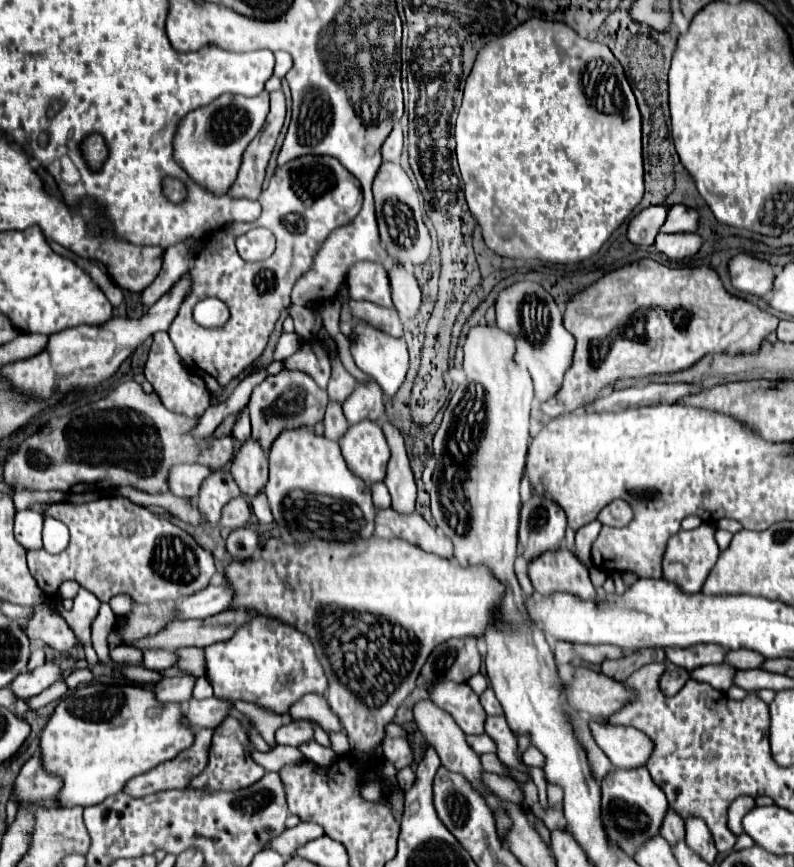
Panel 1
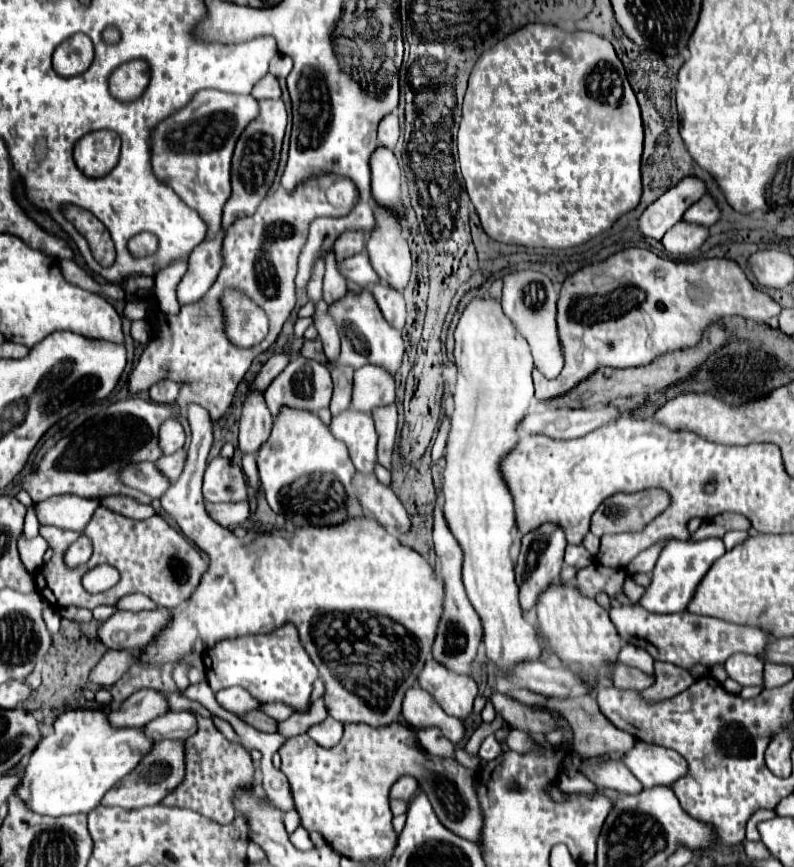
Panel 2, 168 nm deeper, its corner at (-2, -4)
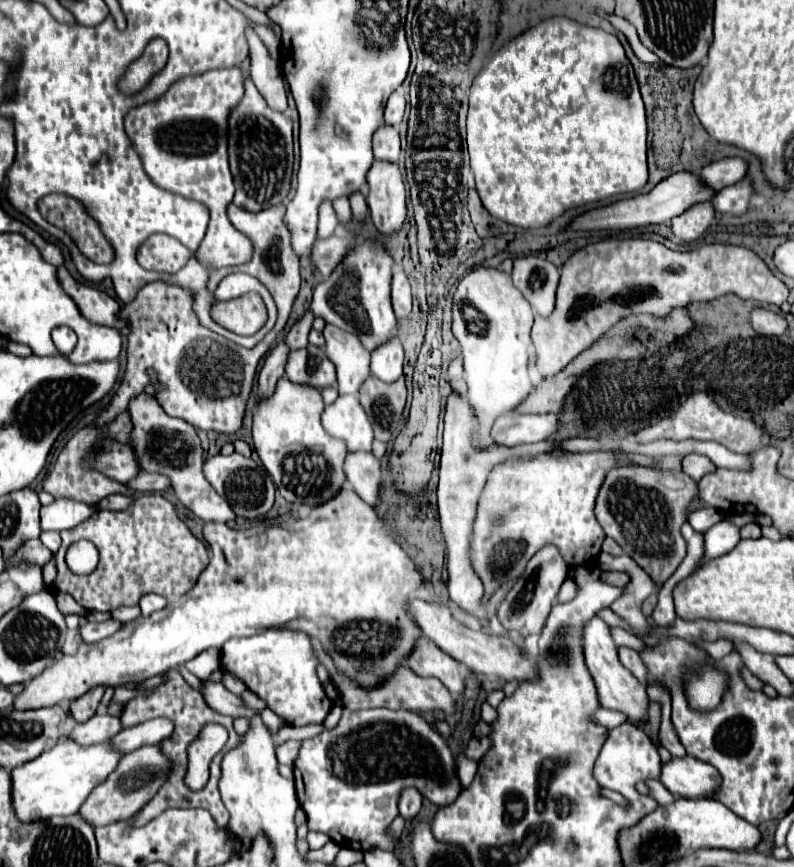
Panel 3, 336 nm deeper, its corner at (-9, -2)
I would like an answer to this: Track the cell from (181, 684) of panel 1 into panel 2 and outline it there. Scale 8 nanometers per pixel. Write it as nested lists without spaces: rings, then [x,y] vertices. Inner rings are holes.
[[[140,690],[122,702],[120,708],[108,712],[108,722],[114,728],[140,728],[168,710],[168,702],[162,692]]]

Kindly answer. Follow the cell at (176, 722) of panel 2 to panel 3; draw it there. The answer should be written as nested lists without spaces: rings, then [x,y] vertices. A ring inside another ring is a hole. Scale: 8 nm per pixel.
[[[153,718],[137,726],[125,728],[111,740],[111,744],[119,752],[133,752],[147,744],[161,744],[171,734],[173,734],[173,722],[169,718]]]

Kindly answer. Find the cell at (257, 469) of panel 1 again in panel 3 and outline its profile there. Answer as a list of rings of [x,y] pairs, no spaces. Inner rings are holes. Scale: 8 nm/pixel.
[[[279,342],[271,350],[271,354],[267,356],[267,360],[265,360],[265,364],[263,364],[261,372],[259,372],[259,378],[257,378],[257,386],[259,386],[257,402],[271,398],[279,378],[285,376],[285,362],[287,362],[287,346],[285,346],[285,342]]]

